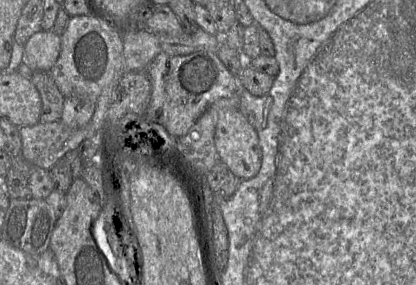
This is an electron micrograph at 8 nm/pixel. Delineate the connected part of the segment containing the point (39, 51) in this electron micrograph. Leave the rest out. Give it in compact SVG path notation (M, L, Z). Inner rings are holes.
M52 30L33 34L24 45L23 63L34 71L49 72L61 52L60 36Z

